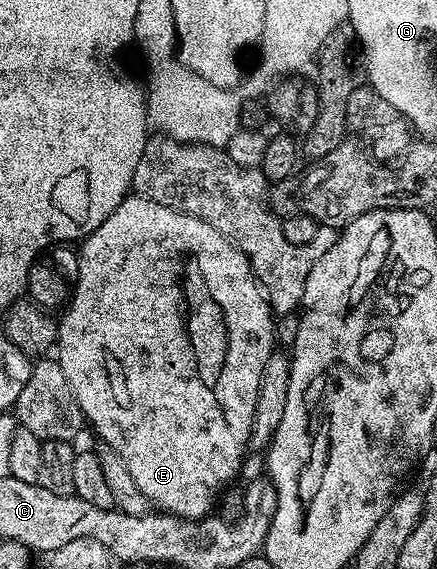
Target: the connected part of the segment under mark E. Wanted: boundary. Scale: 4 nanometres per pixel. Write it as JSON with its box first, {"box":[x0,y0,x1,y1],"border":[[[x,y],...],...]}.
{"box":[57,194,276,519],"border":[[[132,194],[123,199],[105,221],[86,239],[77,251],[79,273],[73,280],[73,294],[66,304],[63,319],[57,323],[57,362],[73,389],[73,397],[83,411],[84,420],[95,426],[97,434],[106,446],[113,448],[125,461],[125,469],[137,481],[137,489],[160,512],[177,515],[180,519],[202,519],[212,514],[211,506],[219,495],[226,479],[231,479],[243,463],[243,446],[251,441],[253,413],[257,405],[257,393],[261,377],[271,352],[276,350],[275,323],[271,304],[254,273],[246,255],[213,225],[201,221],[195,215],[186,215],[157,201],[149,201]]]}

